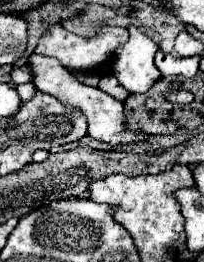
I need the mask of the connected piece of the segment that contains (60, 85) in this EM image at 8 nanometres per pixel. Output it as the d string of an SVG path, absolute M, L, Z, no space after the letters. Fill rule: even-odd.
M30 55L28 57L28 67L30 67L30 73L34 73L32 83L38 87L38 91L50 93L50 95L58 97L58 101L62 101L64 105L70 105L70 107L82 111L82 115L88 121L88 135L94 137L96 141L104 141L104 143L110 143L110 145L120 145L120 143L132 143L132 141L144 141L146 139L144 133L138 133L138 131L132 133L132 131L126 131L122 127L122 121L124 121L122 101L110 97L108 93L104 93L98 87L90 87L90 85L80 83L58 61L54 61L50 57L42 57L42 55Z

